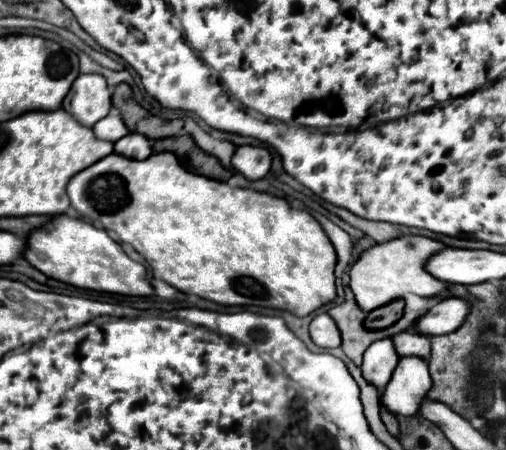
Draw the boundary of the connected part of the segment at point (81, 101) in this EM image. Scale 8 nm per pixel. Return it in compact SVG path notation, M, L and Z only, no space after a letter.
M80 75L64 99L64 109L86 127L92 127L112 109L112 93L102 75Z

